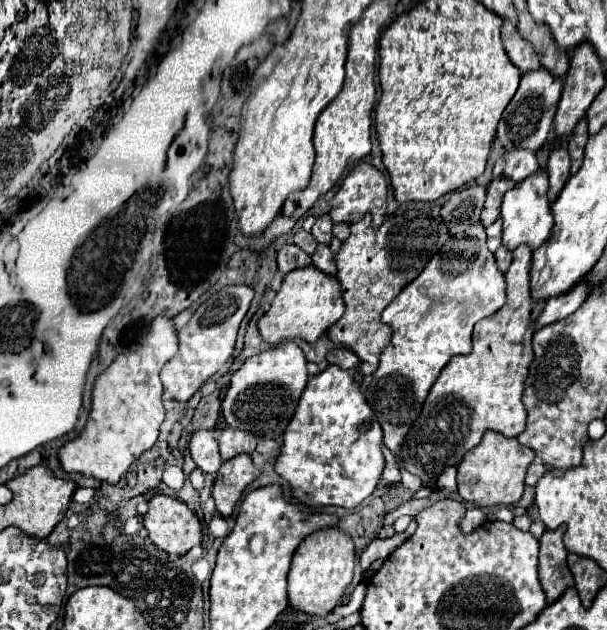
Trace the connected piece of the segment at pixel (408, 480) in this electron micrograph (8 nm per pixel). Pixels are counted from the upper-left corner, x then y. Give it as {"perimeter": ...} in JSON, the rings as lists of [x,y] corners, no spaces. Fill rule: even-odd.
{"perimeter":[[[400,457],[397,459],[397,463],[400,466],[400,474],[401,474],[401,484],[403,487],[409,490],[419,490],[422,486],[422,482],[418,476],[415,476],[404,469],[401,465]]]}

